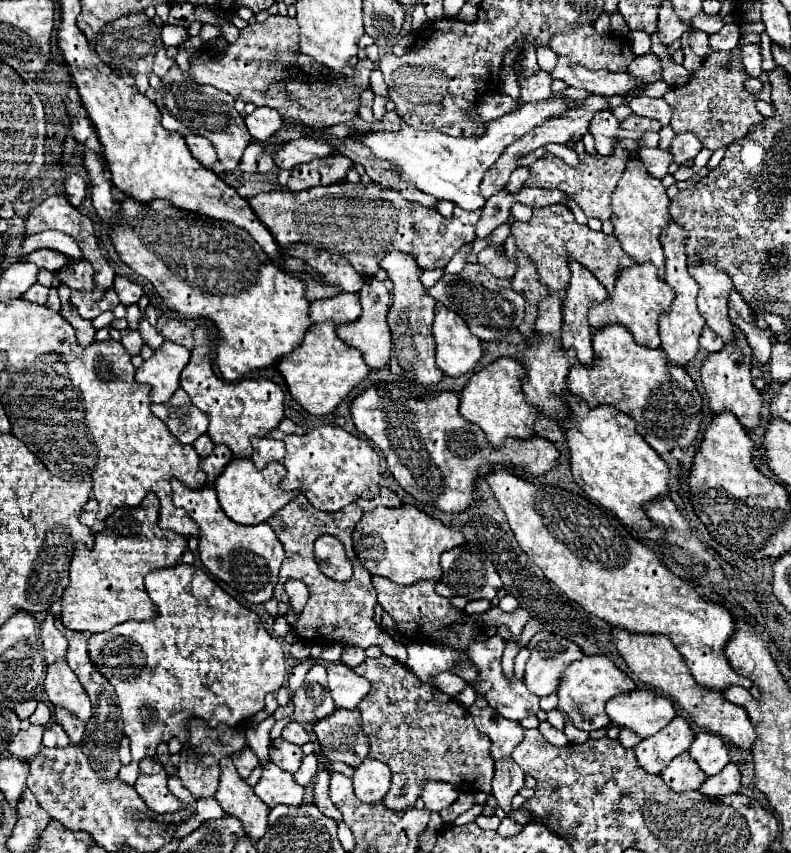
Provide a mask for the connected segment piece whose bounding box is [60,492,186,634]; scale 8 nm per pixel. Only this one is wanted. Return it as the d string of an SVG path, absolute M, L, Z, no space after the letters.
M148 494L142 502L142 506L138 508L118 508L112 516L106 518L106 530L96 534L94 540L94 548L88 550L86 546L78 546L70 564L70 584L62 594L62 624L70 630L76 632L88 632L88 634L96 634L96 632L106 632L116 624L122 624L126 620L150 620L158 616L158 610L154 606L154 602L148 598L146 590L144 590L144 576L152 570L160 570L160 568L168 568L178 564L180 556L186 550L186 538L172 532L172 530L164 530L158 526L158 496L156 494Z

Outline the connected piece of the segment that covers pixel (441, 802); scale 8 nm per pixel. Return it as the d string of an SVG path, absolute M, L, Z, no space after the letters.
M426 782L420 798L424 800L424 806L428 810L440 812L454 804L454 800L458 798L458 790L446 782Z

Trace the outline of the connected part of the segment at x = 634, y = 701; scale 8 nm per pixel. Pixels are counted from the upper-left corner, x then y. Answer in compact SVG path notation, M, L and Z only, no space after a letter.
M634 690L608 700L606 712L612 724L620 728L630 728L642 738L654 736L664 726L668 726L678 714L674 702L652 690Z

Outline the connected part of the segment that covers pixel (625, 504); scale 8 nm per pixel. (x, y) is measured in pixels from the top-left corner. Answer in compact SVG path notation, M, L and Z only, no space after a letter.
M568 396L574 420L562 424L566 446L570 450L570 470L576 484L598 504L614 512L628 528L648 540L660 540L664 530L658 528L644 514L644 504L668 494L668 464L650 448L650 444L636 432L634 420L618 412L614 406L588 408L576 396Z

